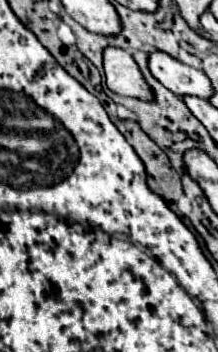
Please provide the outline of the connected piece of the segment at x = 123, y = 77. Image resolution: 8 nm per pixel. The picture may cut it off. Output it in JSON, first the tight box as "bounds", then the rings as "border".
{"bounds":[103,47,153,101],"border":[[[107,47],[103,55],[103,65],[105,65],[107,87],[111,91],[119,95],[137,97],[143,101],[153,101],[153,89],[147,85],[139,65],[127,51]]]}

